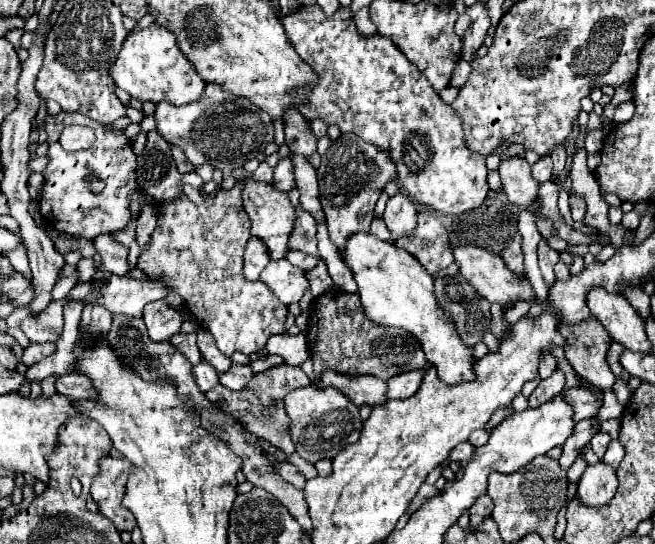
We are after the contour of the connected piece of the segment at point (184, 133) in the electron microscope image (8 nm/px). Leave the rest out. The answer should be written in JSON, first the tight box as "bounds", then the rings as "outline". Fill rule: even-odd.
{"bounds":[154,83,274,181],"outline":[[[206,83],[206,93],[188,105],[176,107],[166,101],[158,103],[154,109],[156,133],[170,145],[180,147],[192,165],[210,163],[224,173],[226,181],[236,181],[230,171],[254,159],[268,143],[274,141],[272,117],[254,107],[250,99],[238,99],[236,95],[226,95],[218,83]]]}

